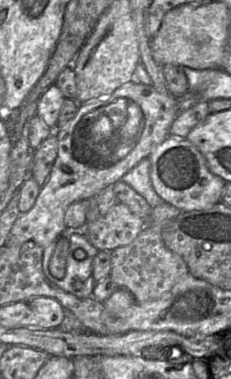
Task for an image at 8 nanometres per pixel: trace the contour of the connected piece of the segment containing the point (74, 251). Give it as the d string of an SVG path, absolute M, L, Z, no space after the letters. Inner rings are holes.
M67 230L67 232L61 237L52 241L43 250L42 269L44 275L49 281L58 286L63 291L71 293L77 296L78 298L89 298L93 295L94 286L96 284L96 281L92 277L92 263L94 257L97 255L99 250L91 244L87 236L81 230L73 230L73 231ZM61 237L66 237L68 239L69 252L66 257L65 275L63 278L56 278L50 273L49 262L57 246L57 242ZM75 280L80 280L83 282L83 288L81 290L76 290L74 288L73 283Z

